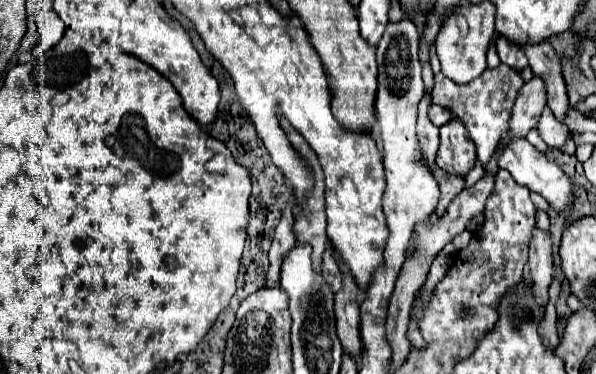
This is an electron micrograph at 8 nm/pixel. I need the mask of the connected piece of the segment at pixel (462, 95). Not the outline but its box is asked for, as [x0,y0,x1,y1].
[432,65,524,165]

